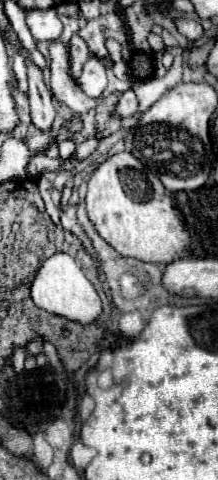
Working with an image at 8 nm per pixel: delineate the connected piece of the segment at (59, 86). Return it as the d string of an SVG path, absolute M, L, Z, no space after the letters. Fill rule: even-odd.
M51 41L49 43L49 57L51 57L51 77L49 77L49 87L51 93L57 101L65 103L75 117L71 117L69 121L65 121L65 129L69 131L69 135L77 133L83 129L83 121L81 121L81 113L87 113L89 109L95 109L97 101L93 97L87 97L81 87L77 85L77 81L71 77L69 73L69 47L63 45L61 41Z

